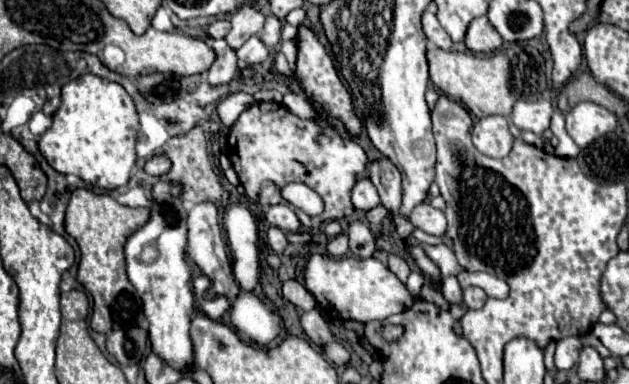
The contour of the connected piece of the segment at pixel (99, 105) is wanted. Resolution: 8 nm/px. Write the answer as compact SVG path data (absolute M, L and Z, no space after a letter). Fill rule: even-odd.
M84 74L62 88L62 106L54 114L52 126L40 136L38 150L56 172L74 174L90 186L98 184L98 188L102 190L114 190L126 186L130 180L130 172L136 162L136 150L134 150L136 128L138 128L138 112L128 92L116 82L104 82L94 74Z

